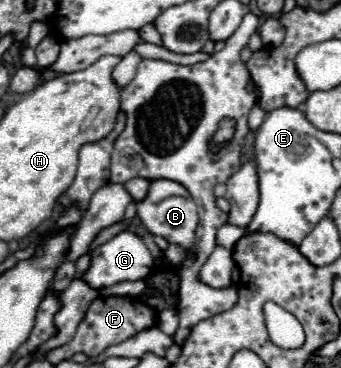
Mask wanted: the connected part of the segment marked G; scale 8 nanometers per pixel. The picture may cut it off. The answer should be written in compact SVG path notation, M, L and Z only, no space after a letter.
M122 231L114 239L110 239L108 243L104 243L92 251L92 263L90 263L90 269L86 271L84 279L88 281L90 287L102 289L102 287L110 287L112 283L120 283L120 281L146 279L152 271L154 271L154 259L152 259L150 251L146 249L144 241L138 235L134 235L132 231Z

